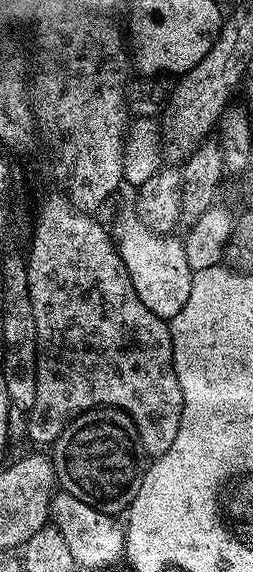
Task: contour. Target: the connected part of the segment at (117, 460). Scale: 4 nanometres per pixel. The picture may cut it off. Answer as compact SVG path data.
M95 407L82 413L64 430L52 446L54 476L67 498L79 501L93 512L107 515L122 515L129 510L136 499L136 491L140 491L140 483L144 472L144 454L138 438L136 427L127 413L109 407Z

